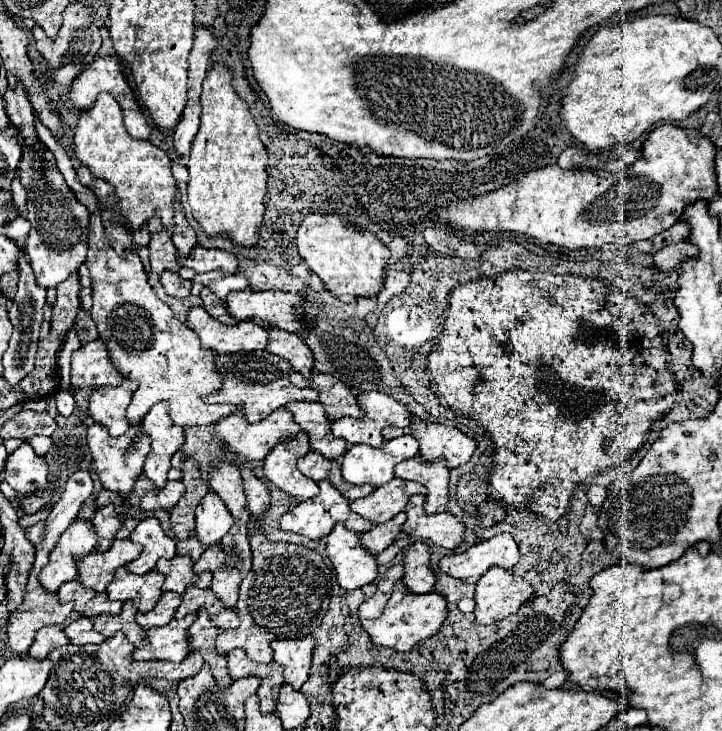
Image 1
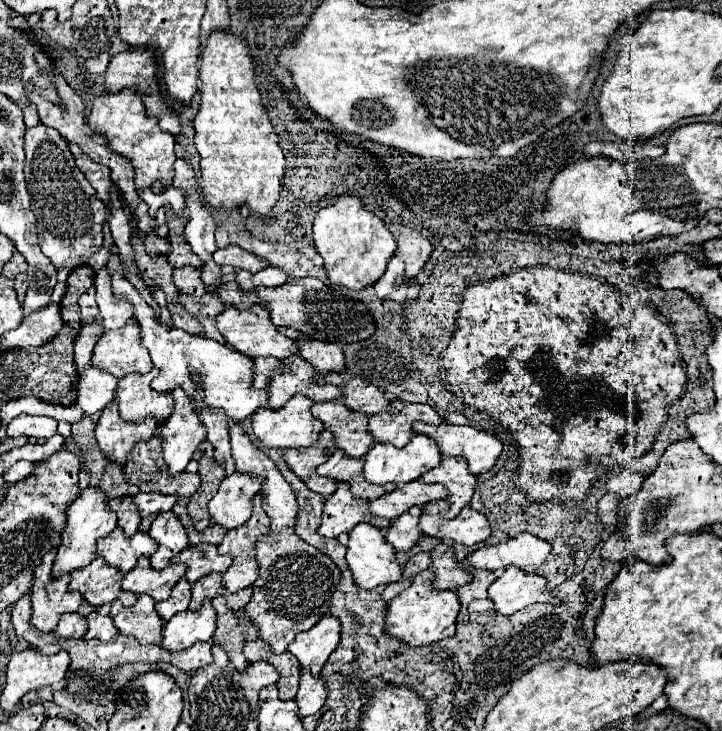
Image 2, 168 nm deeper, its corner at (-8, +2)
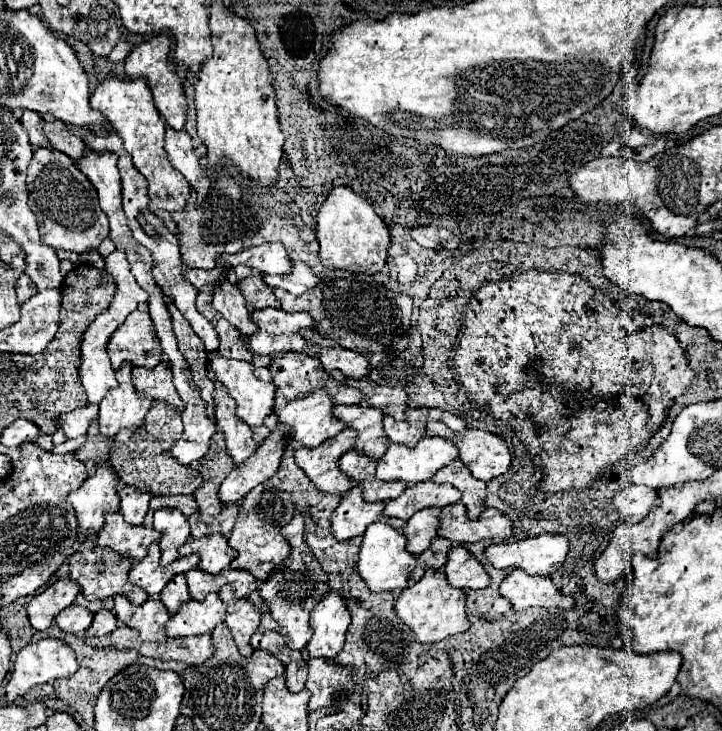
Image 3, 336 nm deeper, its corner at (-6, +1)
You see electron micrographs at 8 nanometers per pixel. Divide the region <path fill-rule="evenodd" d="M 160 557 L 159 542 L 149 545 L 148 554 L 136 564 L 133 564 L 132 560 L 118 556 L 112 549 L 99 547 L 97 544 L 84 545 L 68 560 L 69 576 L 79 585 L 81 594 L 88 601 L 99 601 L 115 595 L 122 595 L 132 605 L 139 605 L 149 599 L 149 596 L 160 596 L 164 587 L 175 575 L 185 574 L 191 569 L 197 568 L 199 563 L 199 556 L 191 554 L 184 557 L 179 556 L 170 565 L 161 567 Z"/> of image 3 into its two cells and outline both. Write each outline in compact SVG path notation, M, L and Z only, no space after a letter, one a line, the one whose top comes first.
M159 542L149 545L148 554L138 563L133 564L128 573L128 582L144 589L149 596L158 597L175 575L185 574L197 568L199 563L199 556L191 554L184 557L179 556L170 565L161 567L160 557Z
M97 544L84 545L80 551L74 552L70 556L68 563L70 579L79 585L81 594L88 601L99 601L115 595L122 595L132 605L139 605L149 599L149 595L144 589L128 582L128 573L133 567L133 561L118 556L112 549L99 547Z

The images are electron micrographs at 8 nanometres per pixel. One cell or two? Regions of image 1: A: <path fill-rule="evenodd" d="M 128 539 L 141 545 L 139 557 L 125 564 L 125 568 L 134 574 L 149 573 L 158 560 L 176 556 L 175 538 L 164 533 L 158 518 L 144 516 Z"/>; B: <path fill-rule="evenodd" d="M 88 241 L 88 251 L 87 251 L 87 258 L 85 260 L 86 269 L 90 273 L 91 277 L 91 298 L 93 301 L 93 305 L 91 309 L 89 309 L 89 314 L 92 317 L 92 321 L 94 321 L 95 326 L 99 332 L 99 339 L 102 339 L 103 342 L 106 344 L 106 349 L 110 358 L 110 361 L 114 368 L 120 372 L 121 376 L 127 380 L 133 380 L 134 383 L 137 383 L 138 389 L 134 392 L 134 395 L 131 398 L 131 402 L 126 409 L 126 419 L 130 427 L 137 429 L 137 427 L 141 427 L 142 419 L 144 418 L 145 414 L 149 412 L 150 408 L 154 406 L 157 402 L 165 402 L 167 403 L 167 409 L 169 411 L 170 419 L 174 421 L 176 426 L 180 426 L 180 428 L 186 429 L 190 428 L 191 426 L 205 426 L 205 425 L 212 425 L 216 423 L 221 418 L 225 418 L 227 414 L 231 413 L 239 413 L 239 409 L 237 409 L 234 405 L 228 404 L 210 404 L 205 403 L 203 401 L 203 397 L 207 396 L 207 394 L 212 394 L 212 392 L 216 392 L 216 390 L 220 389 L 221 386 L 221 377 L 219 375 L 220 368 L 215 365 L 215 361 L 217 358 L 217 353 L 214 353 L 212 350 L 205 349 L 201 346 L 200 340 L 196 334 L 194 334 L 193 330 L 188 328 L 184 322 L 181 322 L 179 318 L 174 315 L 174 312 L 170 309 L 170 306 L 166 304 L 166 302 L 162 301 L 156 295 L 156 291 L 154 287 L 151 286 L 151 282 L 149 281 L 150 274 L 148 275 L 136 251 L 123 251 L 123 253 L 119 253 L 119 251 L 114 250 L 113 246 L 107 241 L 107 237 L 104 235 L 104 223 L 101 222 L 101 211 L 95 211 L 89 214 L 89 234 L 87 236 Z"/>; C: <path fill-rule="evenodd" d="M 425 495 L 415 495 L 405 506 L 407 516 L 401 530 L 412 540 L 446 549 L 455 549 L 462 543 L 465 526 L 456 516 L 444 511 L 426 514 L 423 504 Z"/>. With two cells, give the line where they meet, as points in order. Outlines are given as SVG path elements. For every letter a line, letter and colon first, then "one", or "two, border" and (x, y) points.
A: one
B: one
C: one

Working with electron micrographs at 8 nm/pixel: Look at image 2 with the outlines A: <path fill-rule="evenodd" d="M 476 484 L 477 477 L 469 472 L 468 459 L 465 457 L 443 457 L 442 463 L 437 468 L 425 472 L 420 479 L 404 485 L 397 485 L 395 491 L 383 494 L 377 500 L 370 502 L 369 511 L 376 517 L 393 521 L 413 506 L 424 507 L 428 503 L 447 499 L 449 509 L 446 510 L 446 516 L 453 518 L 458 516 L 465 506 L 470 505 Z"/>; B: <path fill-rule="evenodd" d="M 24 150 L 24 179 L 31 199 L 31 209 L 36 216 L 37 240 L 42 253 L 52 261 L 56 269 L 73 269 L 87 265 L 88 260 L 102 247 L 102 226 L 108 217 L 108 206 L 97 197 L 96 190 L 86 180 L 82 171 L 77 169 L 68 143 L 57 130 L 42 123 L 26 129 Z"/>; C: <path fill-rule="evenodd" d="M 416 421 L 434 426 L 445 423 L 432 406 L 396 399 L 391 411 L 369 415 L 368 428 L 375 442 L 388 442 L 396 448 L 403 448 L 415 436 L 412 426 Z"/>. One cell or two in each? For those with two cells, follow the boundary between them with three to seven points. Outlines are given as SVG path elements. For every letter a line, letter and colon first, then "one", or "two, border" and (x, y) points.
A: two, border (419, 480), (442, 483), (448, 492), (447, 498)
B: one
C: one

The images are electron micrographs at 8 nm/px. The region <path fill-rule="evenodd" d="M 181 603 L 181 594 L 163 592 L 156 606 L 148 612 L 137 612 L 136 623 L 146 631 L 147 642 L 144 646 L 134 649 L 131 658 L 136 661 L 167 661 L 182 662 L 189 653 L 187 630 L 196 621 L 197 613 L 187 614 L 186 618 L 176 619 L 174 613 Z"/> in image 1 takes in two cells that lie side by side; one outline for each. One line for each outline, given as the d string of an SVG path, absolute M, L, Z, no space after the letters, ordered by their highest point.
M163 592L156 606L148 612L137 612L135 619L144 631L152 627L162 627L174 619L174 613L181 603L181 594Z
M197 613L186 618L174 618L162 627L152 627L146 631L147 642L134 649L131 658L136 661L182 662L189 653L187 630L196 621Z

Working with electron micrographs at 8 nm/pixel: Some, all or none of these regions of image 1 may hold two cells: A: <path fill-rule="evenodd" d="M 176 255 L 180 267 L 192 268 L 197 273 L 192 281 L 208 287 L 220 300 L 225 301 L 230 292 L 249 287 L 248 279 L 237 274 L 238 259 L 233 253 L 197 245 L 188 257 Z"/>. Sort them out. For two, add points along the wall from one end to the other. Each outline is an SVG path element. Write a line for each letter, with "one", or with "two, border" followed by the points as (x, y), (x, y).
A: two, border (197, 273), (210, 270), (217, 270), (225, 275), (236, 273)

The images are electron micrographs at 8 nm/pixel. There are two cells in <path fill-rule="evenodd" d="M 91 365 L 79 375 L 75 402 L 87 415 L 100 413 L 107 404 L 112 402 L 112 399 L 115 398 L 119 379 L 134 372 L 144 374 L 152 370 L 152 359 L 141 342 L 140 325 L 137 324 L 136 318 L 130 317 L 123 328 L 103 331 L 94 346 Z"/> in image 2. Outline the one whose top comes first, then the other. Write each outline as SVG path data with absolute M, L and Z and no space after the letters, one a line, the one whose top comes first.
M130 317L123 328L103 331L94 346L91 365L93 367L103 368L119 379L134 372L144 374L152 370L152 359L150 353L148 353L148 350L144 348L141 342L140 325L137 324L136 318Z
M88 367L79 375L75 404L87 415L100 413L115 398L119 378L103 368Z

